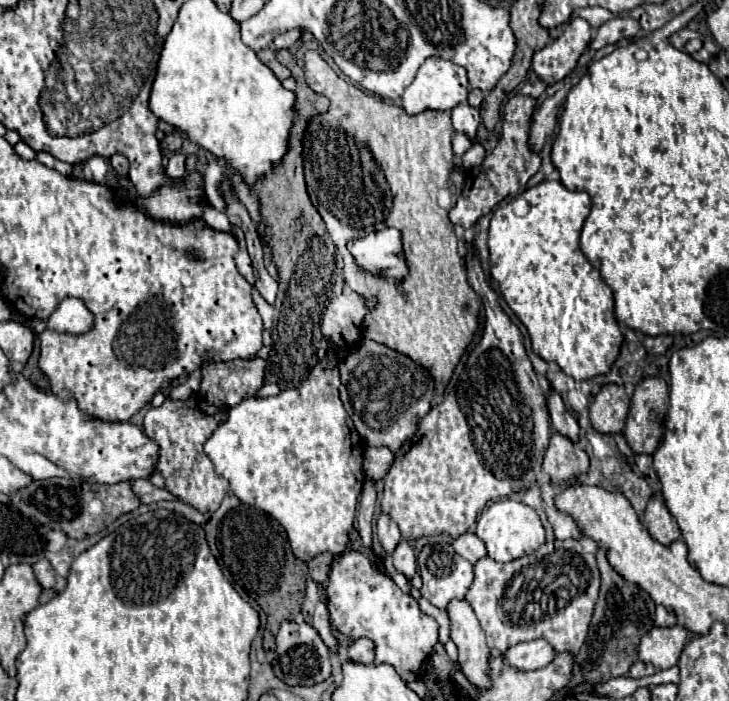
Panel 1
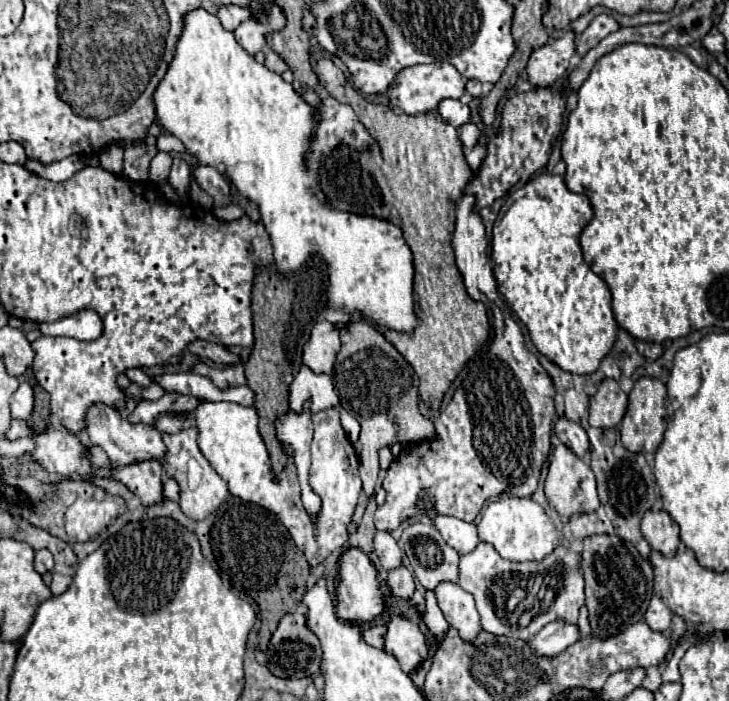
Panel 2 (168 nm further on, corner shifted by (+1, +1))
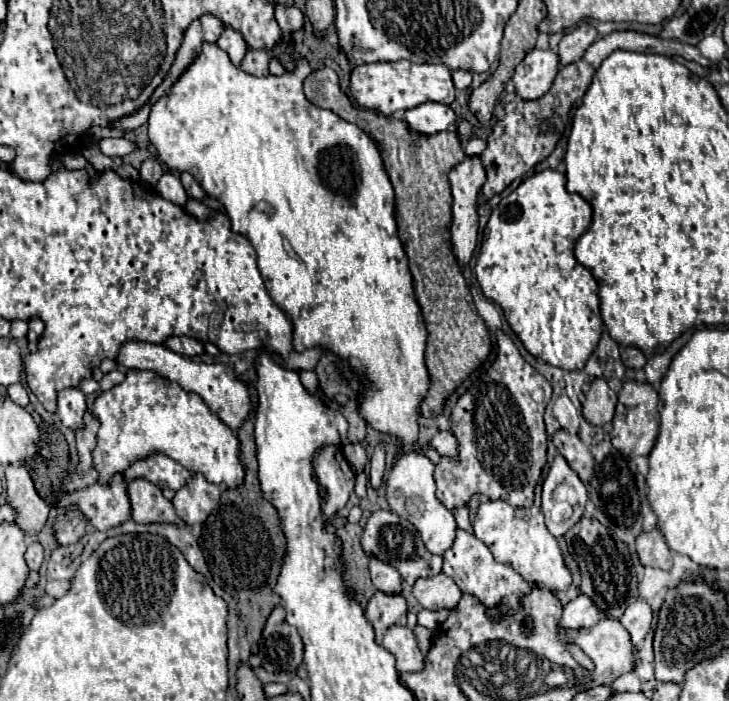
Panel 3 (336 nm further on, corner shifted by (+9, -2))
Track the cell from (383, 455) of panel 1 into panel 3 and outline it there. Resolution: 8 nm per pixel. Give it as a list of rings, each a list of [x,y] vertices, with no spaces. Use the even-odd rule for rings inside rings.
[[[345,444],[343,446],[343,454],[345,454],[347,462],[353,466],[355,472],[363,472],[365,464],[369,462],[369,458],[365,454],[365,448],[361,444]]]

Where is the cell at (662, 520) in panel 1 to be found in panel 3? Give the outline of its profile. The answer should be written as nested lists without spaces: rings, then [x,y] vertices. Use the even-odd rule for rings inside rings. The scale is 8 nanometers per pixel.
[[[659,530],[643,532],[637,538],[637,554],[639,562],[643,566],[657,566],[661,570],[671,570],[671,550],[667,548],[667,542]]]

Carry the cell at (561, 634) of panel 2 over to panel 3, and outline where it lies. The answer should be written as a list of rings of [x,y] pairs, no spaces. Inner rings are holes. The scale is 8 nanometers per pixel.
[[[579,594],[575,600],[571,600],[563,608],[561,626],[563,628],[591,628],[601,618],[605,618],[605,612],[601,612],[601,608],[597,608],[593,600],[589,600],[589,596]]]

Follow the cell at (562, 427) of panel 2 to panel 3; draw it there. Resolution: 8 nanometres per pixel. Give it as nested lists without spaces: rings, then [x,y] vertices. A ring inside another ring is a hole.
[[[559,430],[553,436],[553,444],[557,448],[557,452],[561,456],[565,456],[567,464],[577,472],[577,476],[583,482],[589,482],[593,478],[593,454],[589,452],[589,448],[579,440],[579,436],[575,434],[567,434],[565,430]]]

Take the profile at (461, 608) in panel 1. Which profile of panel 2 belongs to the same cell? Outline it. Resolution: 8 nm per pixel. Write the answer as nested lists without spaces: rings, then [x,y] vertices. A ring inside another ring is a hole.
[[[455,583],[437,585],[435,595],[447,623],[461,633],[463,641],[473,643],[477,639],[477,633],[481,633],[479,613],[475,609],[473,597]]]

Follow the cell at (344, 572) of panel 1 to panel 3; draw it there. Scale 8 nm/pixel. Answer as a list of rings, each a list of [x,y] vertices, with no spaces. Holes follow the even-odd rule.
[[[393,626],[383,636],[383,646],[395,656],[397,672],[419,672],[425,662],[415,634],[407,626]]]

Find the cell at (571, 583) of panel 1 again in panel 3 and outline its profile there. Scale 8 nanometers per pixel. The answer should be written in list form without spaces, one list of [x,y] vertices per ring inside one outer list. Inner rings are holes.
[[[457,528],[457,532],[455,532],[453,546],[449,550],[445,550],[445,554],[443,554],[443,572],[455,580],[455,584],[461,588],[461,592],[477,596],[487,608],[507,604],[509,614],[519,610],[521,596],[527,594],[533,586],[531,582],[523,580],[511,566],[495,562],[489,548],[481,540],[477,540],[475,534],[469,534],[461,528]]]

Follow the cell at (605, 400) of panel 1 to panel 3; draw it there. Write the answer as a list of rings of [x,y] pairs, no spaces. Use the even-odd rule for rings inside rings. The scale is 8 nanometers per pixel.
[[[593,380],[585,396],[583,416],[593,426],[603,426],[611,422],[617,404],[617,394],[607,386],[607,380]]]

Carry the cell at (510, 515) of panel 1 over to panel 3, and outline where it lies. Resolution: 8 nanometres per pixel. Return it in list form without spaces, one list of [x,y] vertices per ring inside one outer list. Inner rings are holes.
[[[503,500],[485,502],[479,506],[473,520],[475,536],[491,550],[493,558],[501,564],[509,564],[523,580],[535,582],[555,592],[565,592],[571,586],[571,572],[563,562],[557,538],[547,530],[543,516],[531,508],[513,508]]]

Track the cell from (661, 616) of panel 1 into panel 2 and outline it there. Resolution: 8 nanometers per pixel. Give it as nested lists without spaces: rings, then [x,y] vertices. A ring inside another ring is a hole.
[[[653,597],[651,603],[649,603],[649,609],[645,613],[645,623],[653,629],[653,631],[669,631],[671,629],[671,623],[673,623],[673,613],[669,611],[669,607],[659,599],[659,597]]]

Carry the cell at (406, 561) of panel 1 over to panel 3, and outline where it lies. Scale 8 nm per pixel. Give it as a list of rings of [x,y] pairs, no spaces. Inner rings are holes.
[[[377,592],[369,600],[365,614],[375,628],[375,642],[381,644],[381,638],[389,626],[393,626],[395,622],[399,622],[399,626],[405,626],[407,604],[403,596],[389,596],[389,594]]]

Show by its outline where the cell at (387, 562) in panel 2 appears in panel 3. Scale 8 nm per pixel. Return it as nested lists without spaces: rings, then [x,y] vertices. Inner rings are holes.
[[[371,556],[369,560],[371,560],[369,570],[371,570],[373,586],[377,590],[385,592],[385,594],[401,594],[401,576],[399,576],[399,572],[393,566],[377,560],[375,556]]]

